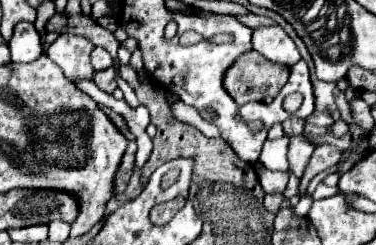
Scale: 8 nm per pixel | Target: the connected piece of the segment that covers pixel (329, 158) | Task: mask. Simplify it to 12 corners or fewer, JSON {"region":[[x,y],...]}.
{"region":[[318,145],[302,175],[300,193],[310,179],[342,159],[338,147]]}

